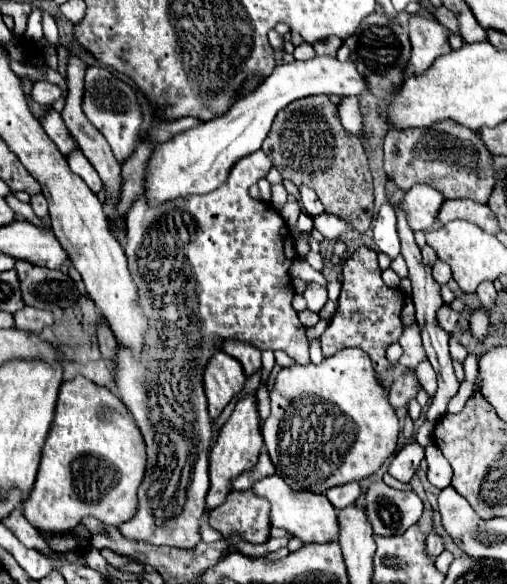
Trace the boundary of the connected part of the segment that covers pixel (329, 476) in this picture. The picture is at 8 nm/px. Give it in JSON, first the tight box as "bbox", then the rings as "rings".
{"bbox":[262,348,398,494],"rings":[[[344,348],[320,366],[290,366],[282,368],[270,390],[272,412],[262,422],[262,438],[276,468],[276,474],[286,480],[294,490],[308,490],[324,494],[332,486],[362,480],[374,474],[384,460],[396,450],[398,418],[386,400],[384,388],[376,382],[370,356],[358,348]]]}

